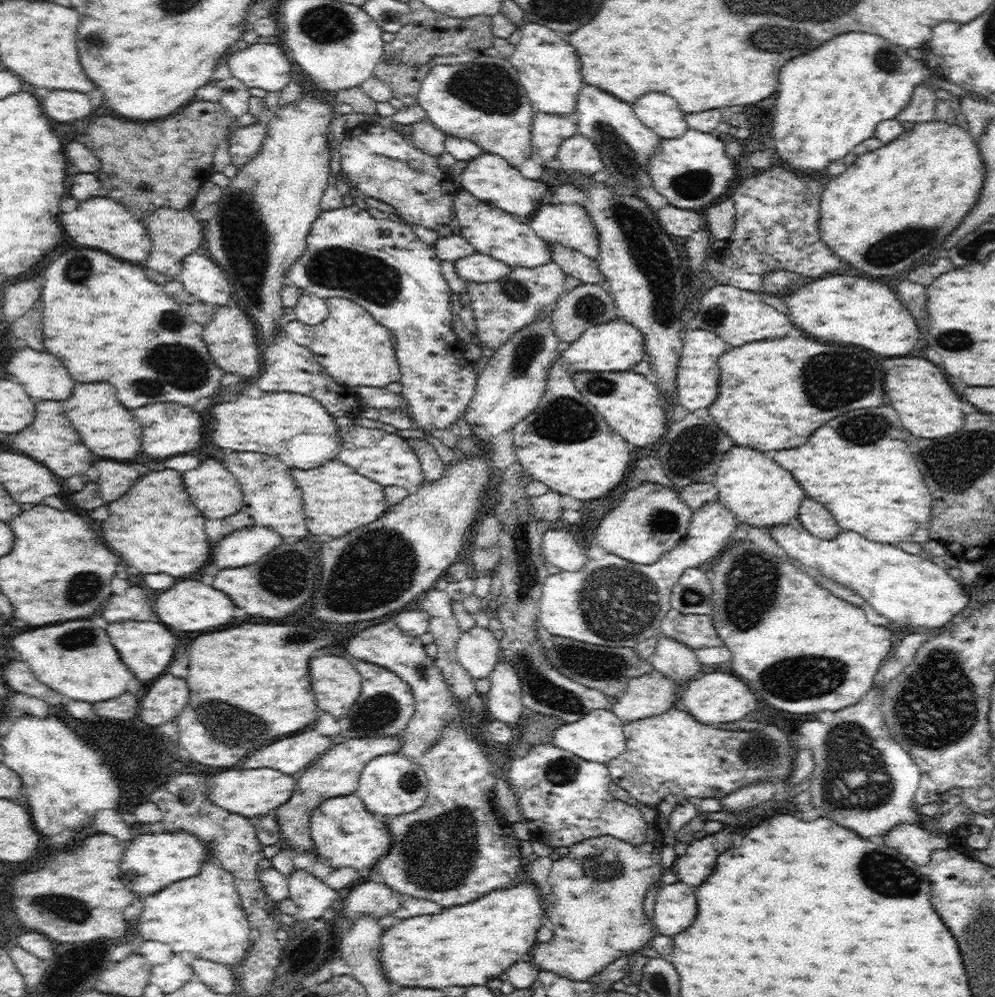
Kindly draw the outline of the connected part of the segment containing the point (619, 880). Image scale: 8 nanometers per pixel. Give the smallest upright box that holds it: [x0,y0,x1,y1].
[531,782,664,981]

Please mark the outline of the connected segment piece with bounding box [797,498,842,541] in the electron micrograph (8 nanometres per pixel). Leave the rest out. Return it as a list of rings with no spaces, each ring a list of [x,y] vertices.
[[[806,498],[799,507],[798,522],[818,539],[828,541],[836,539],[842,530],[836,526],[836,520],[832,514],[816,500]]]

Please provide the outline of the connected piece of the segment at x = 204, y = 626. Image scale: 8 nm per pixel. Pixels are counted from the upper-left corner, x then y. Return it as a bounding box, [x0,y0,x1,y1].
[156,580,234,632]

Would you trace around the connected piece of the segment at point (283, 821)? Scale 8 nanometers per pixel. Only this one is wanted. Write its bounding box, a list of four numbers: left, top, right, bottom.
[274,737,400,855]

